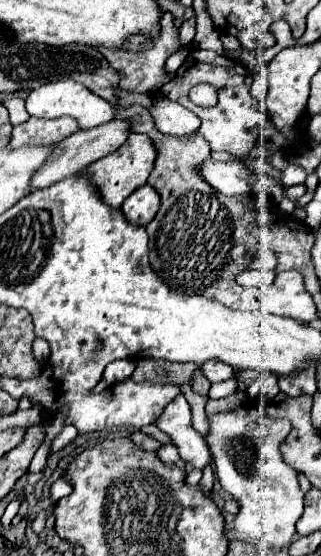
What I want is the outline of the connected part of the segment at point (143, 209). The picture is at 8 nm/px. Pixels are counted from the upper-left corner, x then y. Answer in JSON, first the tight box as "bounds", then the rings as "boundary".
{"bounds":[122,185,160,225],"boundary":[[[150,185],[138,187],[122,203],[124,217],[136,225],[148,225],[156,215],[158,207],[160,207],[160,195]]]}

